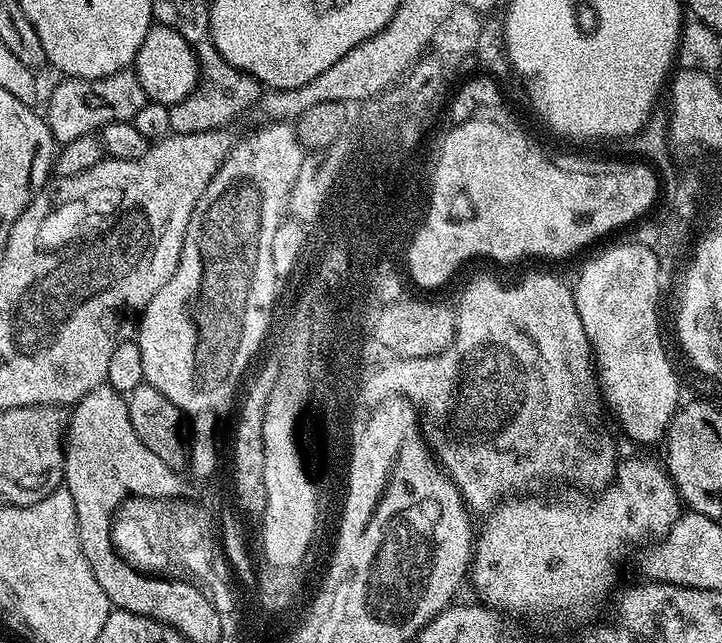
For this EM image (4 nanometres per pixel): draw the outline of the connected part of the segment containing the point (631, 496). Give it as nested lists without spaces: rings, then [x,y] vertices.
[[[636,456],[633,460],[619,461],[616,470],[616,479],[599,493],[597,500],[592,500],[589,504],[555,504],[552,500],[543,500],[536,494],[520,494],[515,498],[505,498],[483,517],[484,525],[479,525],[478,535],[474,540],[472,549],[472,562],[470,565],[470,584],[477,592],[479,603],[509,617],[516,616],[557,616],[560,620],[588,620],[592,616],[592,611],[603,602],[608,596],[608,591],[612,588],[612,583],[616,580],[616,559],[627,550],[631,544],[643,545],[645,542],[655,542],[660,537],[665,536],[672,528],[672,523],[682,514],[682,501],[680,493],[676,491],[676,483],[672,481],[668,474],[667,467],[656,460],[651,460],[648,456]]]

